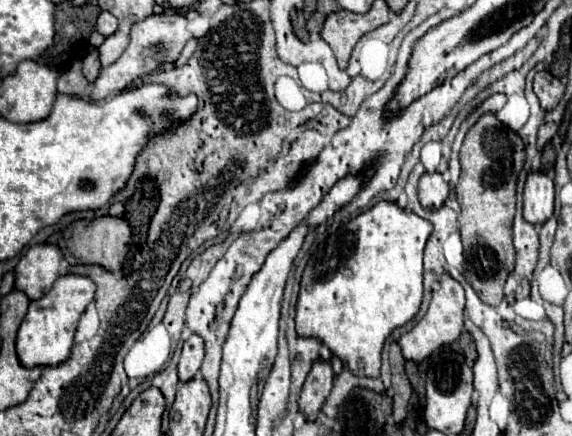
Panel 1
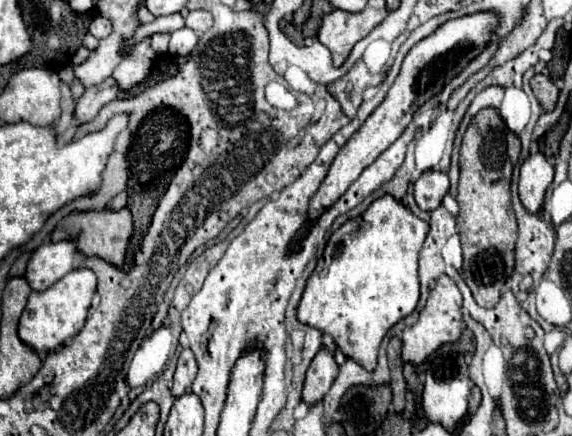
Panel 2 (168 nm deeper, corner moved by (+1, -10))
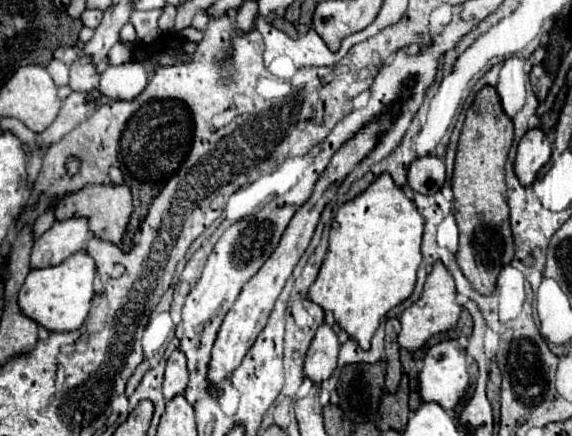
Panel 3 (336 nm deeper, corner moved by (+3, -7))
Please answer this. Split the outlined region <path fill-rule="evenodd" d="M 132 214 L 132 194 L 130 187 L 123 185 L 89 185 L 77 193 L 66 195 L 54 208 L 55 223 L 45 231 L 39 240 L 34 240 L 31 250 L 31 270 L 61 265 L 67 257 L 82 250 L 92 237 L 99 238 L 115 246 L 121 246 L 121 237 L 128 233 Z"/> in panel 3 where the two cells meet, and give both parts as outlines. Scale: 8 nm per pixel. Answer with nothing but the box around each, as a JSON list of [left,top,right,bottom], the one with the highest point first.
[[54,185,132,246],[30,219,92,270]]

